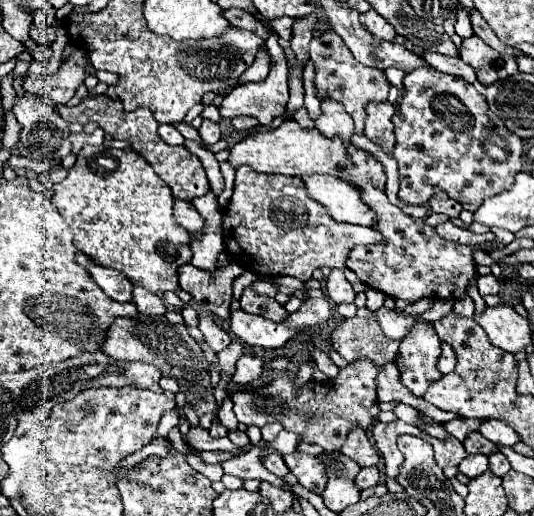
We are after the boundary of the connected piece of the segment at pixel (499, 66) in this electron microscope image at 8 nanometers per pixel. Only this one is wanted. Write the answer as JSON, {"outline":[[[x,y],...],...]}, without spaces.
{"outline":[[[472,36],[462,42],[460,58],[472,68],[476,68],[478,80],[482,84],[494,84],[518,72],[516,58],[498,54],[494,48],[488,48],[488,44],[478,36]]]}

